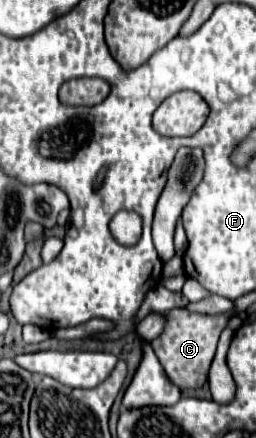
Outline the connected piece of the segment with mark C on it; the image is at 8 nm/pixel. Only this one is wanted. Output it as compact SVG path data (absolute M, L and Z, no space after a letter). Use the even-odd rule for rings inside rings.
M172 309L170 315L166 315L166 331L152 341L152 349L160 359L162 367L166 367L170 379L178 383L178 387L194 389L206 381L218 337L226 327L228 317L230 315L200 315L200 313L190 313L186 309Z

